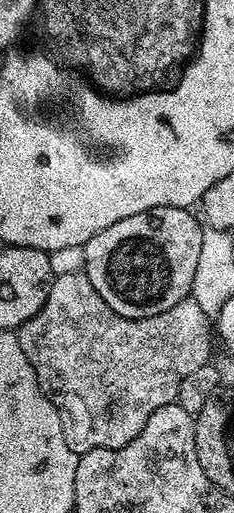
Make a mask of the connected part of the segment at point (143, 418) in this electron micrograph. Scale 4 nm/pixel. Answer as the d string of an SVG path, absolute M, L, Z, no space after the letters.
M72 272L53 278L52 288L46 297L46 305L42 305L42 309L38 309L38 313L34 313L34 317L30 317L19 327L18 334L22 353L26 353L26 357L30 357L30 365L34 365L34 373L38 377L42 389L48 394L48 400L58 409L58 417L62 417L66 445L70 445L72 452L81 456L94 449L125 447L130 441L134 441L134 437L138 437L138 433L142 433L142 429L156 410L162 409L162 405L176 402L182 381L186 381L186 377L190 377L190 373L209 366L211 359L208 358L212 355L212 339L214 343L214 323L202 309L199 299L191 297L178 301L178 305L166 309L166 313L154 313L154 317L142 317L141 319L122 317L118 313L114 313L114 309L110 309L110 305L106 305L106 301L102 301L102 297L98 297L98 289L94 289L94 285L90 285L87 275L81 272Z

